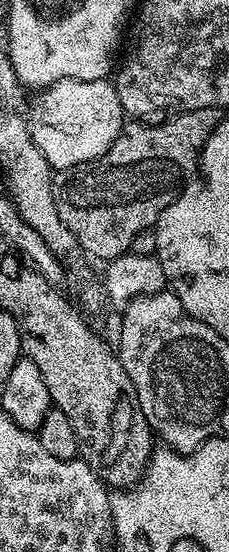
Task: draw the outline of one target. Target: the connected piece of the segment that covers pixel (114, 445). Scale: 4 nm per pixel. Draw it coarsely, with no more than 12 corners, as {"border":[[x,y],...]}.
{"border":[[28,343],[78,457],[107,486],[137,485],[156,448],[134,433],[117,352]]}

